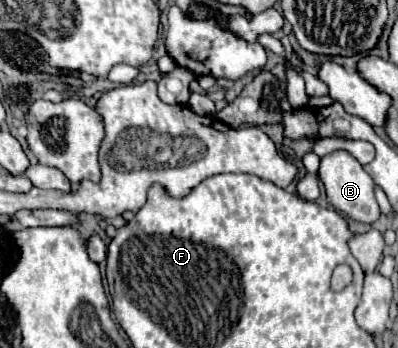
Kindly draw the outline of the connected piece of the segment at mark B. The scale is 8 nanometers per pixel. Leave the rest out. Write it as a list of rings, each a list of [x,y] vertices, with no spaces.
[[[335,150],[323,156],[321,166],[319,166],[319,178],[325,184],[327,200],[335,210],[343,212],[351,220],[365,222],[365,224],[373,224],[379,218],[381,212],[379,212],[379,206],[373,194],[373,180],[365,172],[365,168],[347,150]]]

